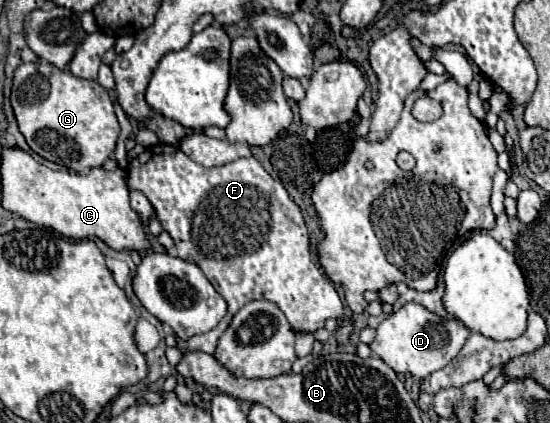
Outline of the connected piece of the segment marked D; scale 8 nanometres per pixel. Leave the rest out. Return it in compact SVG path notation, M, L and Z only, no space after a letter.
M406 302L400 310L392 312L378 324L376 338L370 344L370 348L390 368L394 368L394 372L410 372L414 378L426 378L428 374L444 368L460 352L468 336L470 330L458 320L440 318L438 314L430 312L428 308L416 302Z

